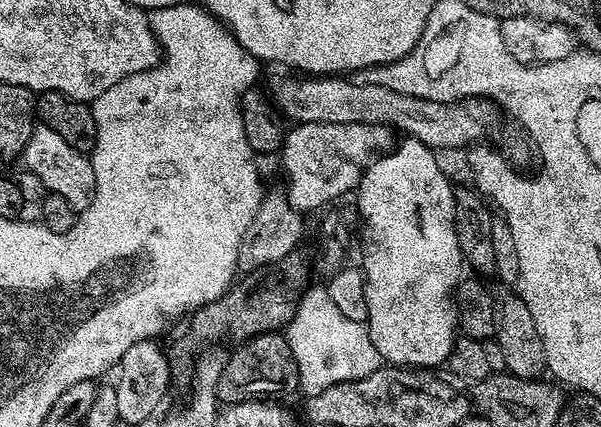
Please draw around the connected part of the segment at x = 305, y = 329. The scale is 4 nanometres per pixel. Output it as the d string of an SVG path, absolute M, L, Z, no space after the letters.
M327 287L311 288L301 295L292 321L286 326L288 345L294 354L294 362L298 362L300 388L328 388L332 384L366 378L381 367L380 355L367 327L346 318L346 314L342 314L328 297Z

